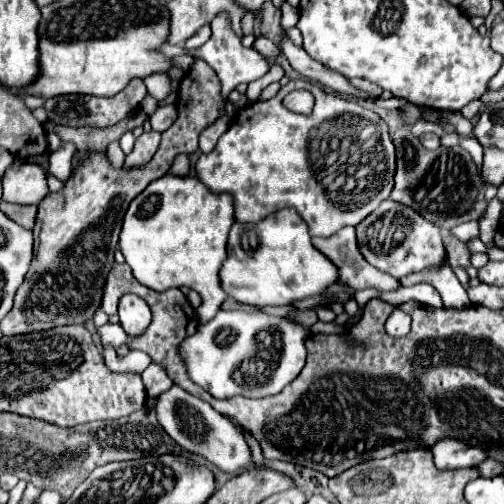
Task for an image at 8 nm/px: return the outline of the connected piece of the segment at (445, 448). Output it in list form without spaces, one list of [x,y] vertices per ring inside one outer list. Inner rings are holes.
[[[440,439],[430,447],[434,455],[434,463],[438,469],[460,469],[460,467],[476,467],[480,465],[488,455],[486,449],[480,449],[478,445],[468,445],[460,439]]]

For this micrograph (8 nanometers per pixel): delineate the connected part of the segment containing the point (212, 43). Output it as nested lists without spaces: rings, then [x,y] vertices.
[[[218,13],[218,15],[212,19],[210,27],[212,27],[212,37],[210,37],[210,41],[208,41],[206,45],[198,47],[198,49],[188,51],[188,55],[192,55],[194,59],[208,59],[206,63],[212,65],[212,69],[220,67],[220,69],[216,69],[216,75],[220,77],[222,96],[228,98],[228,95],[236,88],[236,85],[240,85],[240,83],[250,83],[250,81],[254,81],[254,79],[260,79],[260,77],[268,71],[268,63],[266,63],[266,59],[264,59],[258,51],[254,51],[252,47],[246,49],[246,47],[240,43],[240,35],[236,35],[236,33],[232,31],[232,27],[230,27],[230,17],[228,17],[226,13]]]

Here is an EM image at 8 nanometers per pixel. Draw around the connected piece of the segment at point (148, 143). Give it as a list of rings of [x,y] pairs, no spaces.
[[[148,131],[148,133],[142,133],[136,143],[134,143],[134,149],[130,155],[126,155],[126,161],[124,165],[126,167],[134,167],[134,165],[142,165],[142,163],[148,163],[152,159],[152,155],[156,153],[160,145],[160,135],[156,131]]]

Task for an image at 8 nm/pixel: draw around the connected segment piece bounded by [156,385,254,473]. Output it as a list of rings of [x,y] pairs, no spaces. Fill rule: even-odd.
[[[172,385],[166,393],[162,393],[158,397],[156,415],[158,415],[158,423],[162,425],[162,429],[182,449],[206,457],[208,461],[212,461],[222,471],[234,473],[238,469],[248,471],[254,467],[252,457],[250,457],[250,449],[248,449],[242,433],[236,429],[236,425],[228,417],[224,417],[216,409],[212,409],[206,401],[190,395],[188,391]]]

